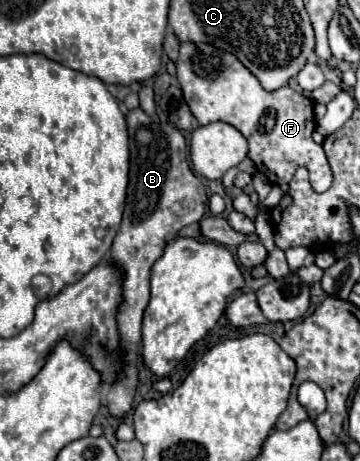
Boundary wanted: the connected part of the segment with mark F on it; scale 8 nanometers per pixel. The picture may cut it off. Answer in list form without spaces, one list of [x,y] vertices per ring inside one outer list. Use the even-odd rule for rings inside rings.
[[[181,42],[177,80],[197,122],[205,126],[221,120],[235,126],[249,142],[247,156],[255,162],[257,170],[269,178],[271,184],[287,184],[295,170],[305,166],[315,192],[325,192],[331,186],[333,174],[323,146],[315,144],[311,138],[315,130],[311,98],[305,98],[291,86],[281,86],[273,92],[267,92],[235,54],[219,50],[213,44]]]

